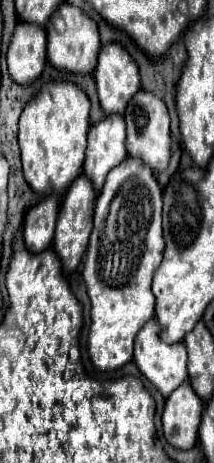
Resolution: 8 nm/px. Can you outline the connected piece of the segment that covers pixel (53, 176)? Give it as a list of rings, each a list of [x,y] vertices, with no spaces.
[[[49,82],[33,96],[19,120],[19,146],[23,174],[37,194],[61,194],[81,174],[85,140],[89,132],[89,98],[71,82]]]

